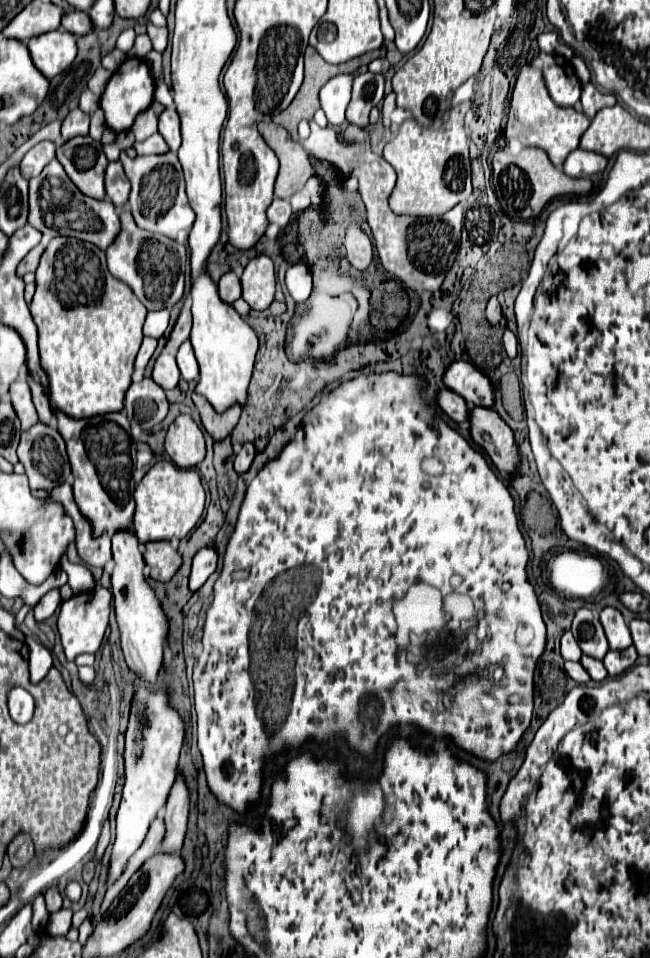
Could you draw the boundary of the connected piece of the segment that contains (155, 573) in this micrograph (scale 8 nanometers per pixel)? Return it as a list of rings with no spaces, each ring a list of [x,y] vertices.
[[[169,541],[147,543],[143,559],[149,567],[149,577],[163,583],[169,581],[181,565],[181,555],[177,553],[177,549],[173,549]]]

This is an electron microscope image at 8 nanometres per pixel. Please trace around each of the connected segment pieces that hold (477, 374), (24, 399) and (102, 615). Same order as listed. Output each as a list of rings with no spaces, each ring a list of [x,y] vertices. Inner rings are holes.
[[[455,361],[449,365],[443,383],[463,395],[463,399],[471,405],[471,407],[493,407],[495,405],[495,387],[493,381],[481,373],[473,363],[469,361]]]
[[[19,377],[11,389],[11,401],[13,401],[13,407],[17,411],[17,415],[21,415],[21,429],[29,429],[37,423],[37,411],[35,411],[35,405],[33,405],[33,399],[31,399],[31,391],[29,391],[29,385],[27,385],[27,379],[25,377]]]
[[[97,585],[91,593],[85,595],[73,595],[71,599],[63,601],[61,605],[61,613],[59,613],[59,635],[63,641],[63,649],[65,649],[65,657],[69,661],[75,661],[77,655],[81,653],[97,653],[103,637],[105,637],[105,629],[109,625],[109,615],[111,613],[111,591]]]

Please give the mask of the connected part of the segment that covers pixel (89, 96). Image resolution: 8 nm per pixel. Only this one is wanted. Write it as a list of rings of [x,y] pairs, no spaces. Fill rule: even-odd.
[[[89,89],[83,91],[79,99],[79,109],[85,111],[85,113],[95,113],[97,107],[99,107],[100,97],[95,95]]]

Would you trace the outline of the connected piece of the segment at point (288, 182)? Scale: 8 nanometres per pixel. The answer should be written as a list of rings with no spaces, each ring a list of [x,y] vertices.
[[[261,121],[259,131],[265,143],[275,151],[281,161],[277,183],[275,183],[275,197],[289,199],[293,193],[301,191],[307,179],[313,175],[313,167],[305,149],[291,139],[291,135],[275,125],[273,121]]]

